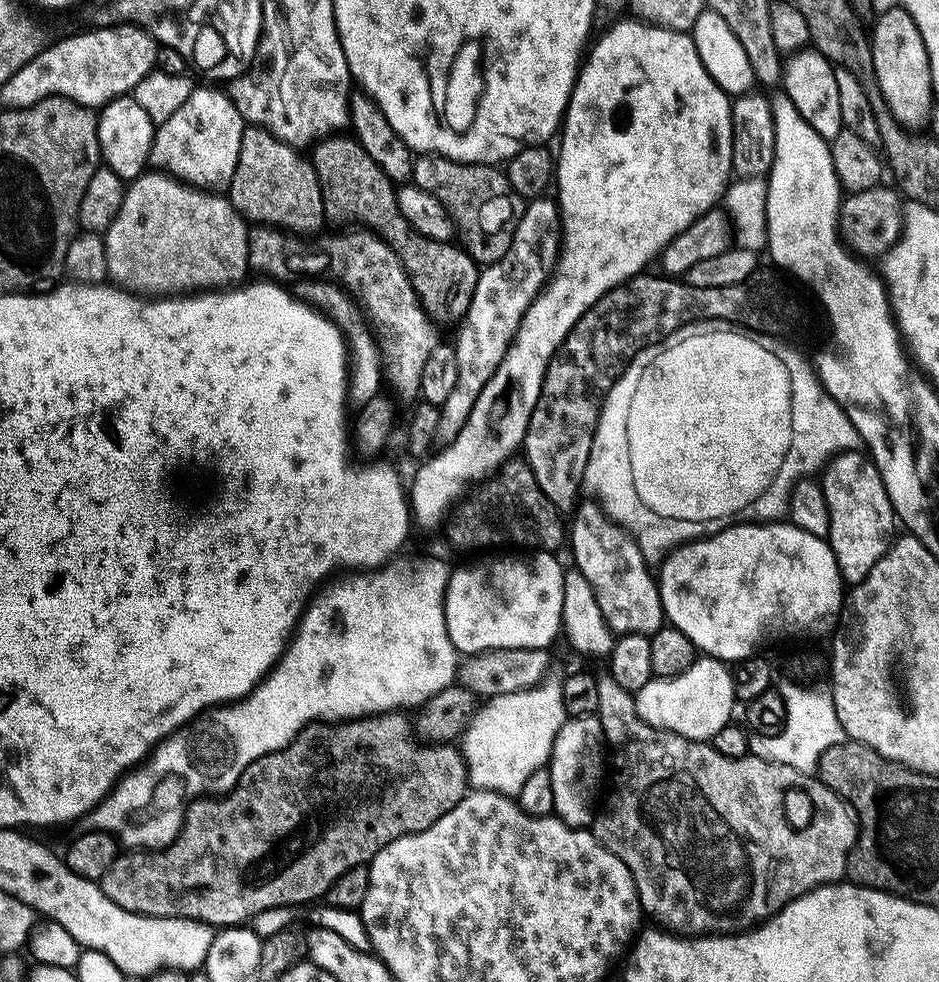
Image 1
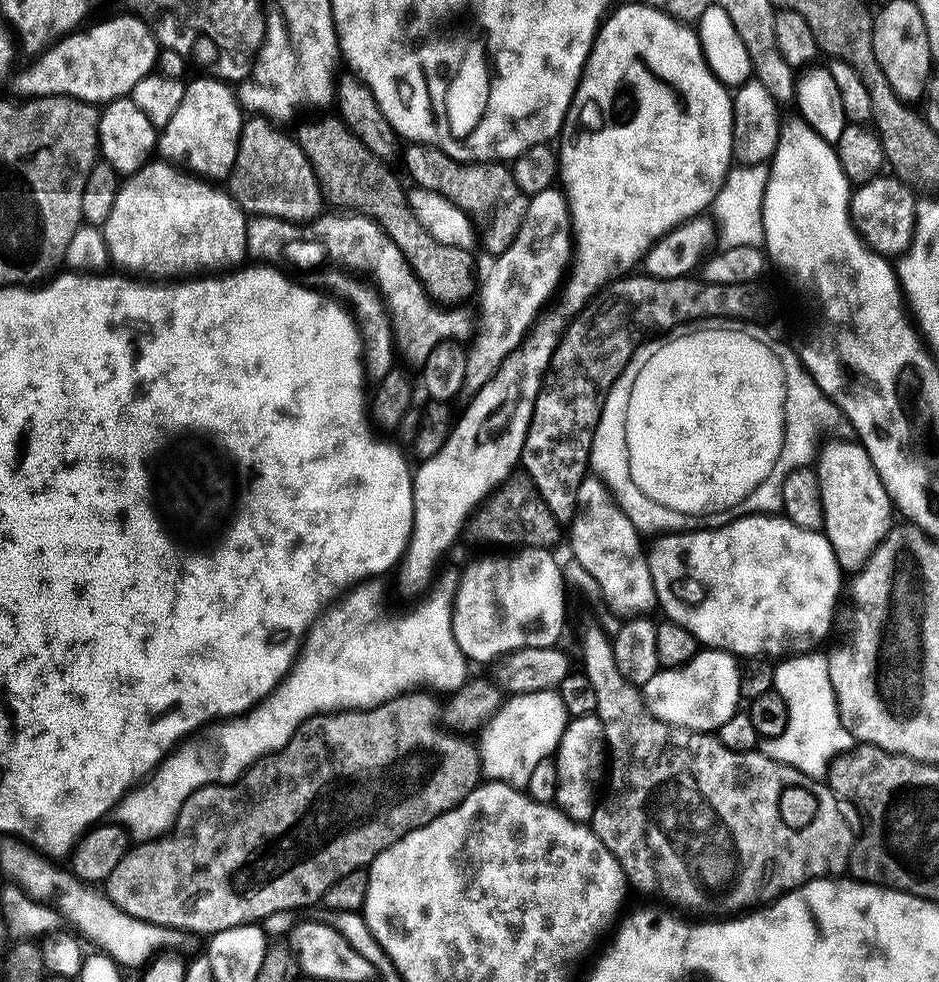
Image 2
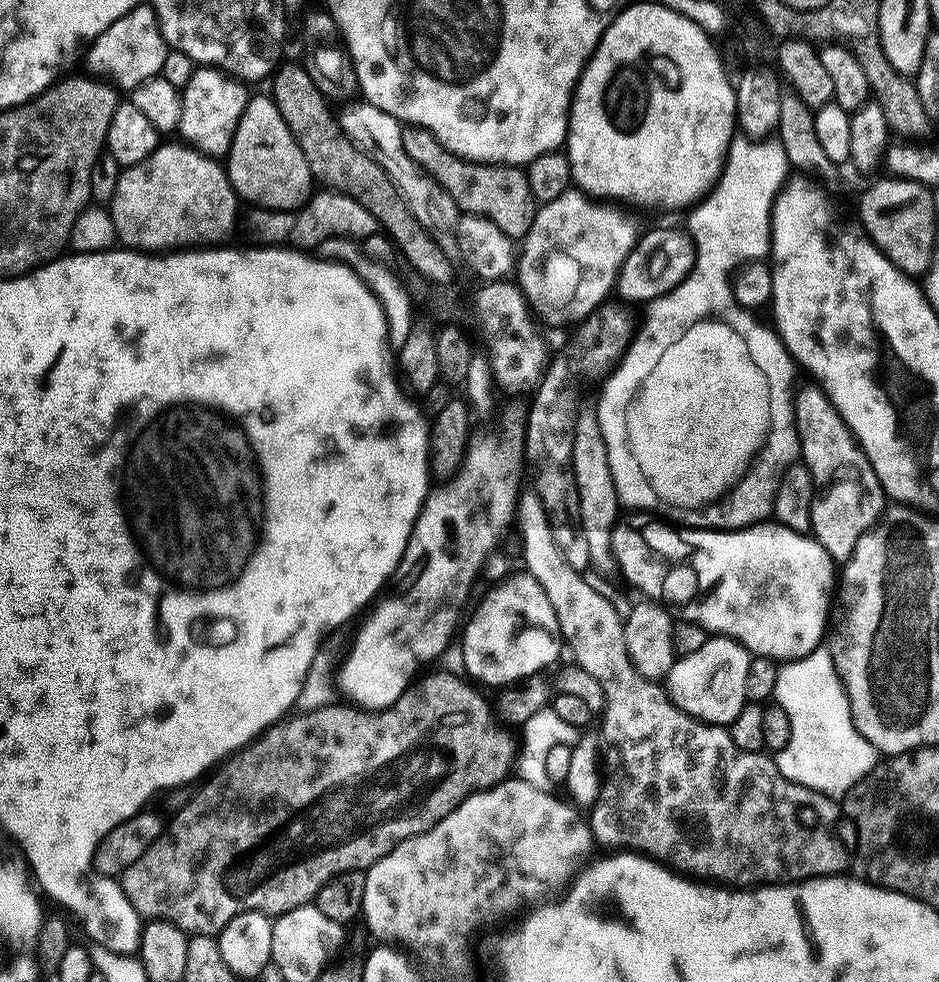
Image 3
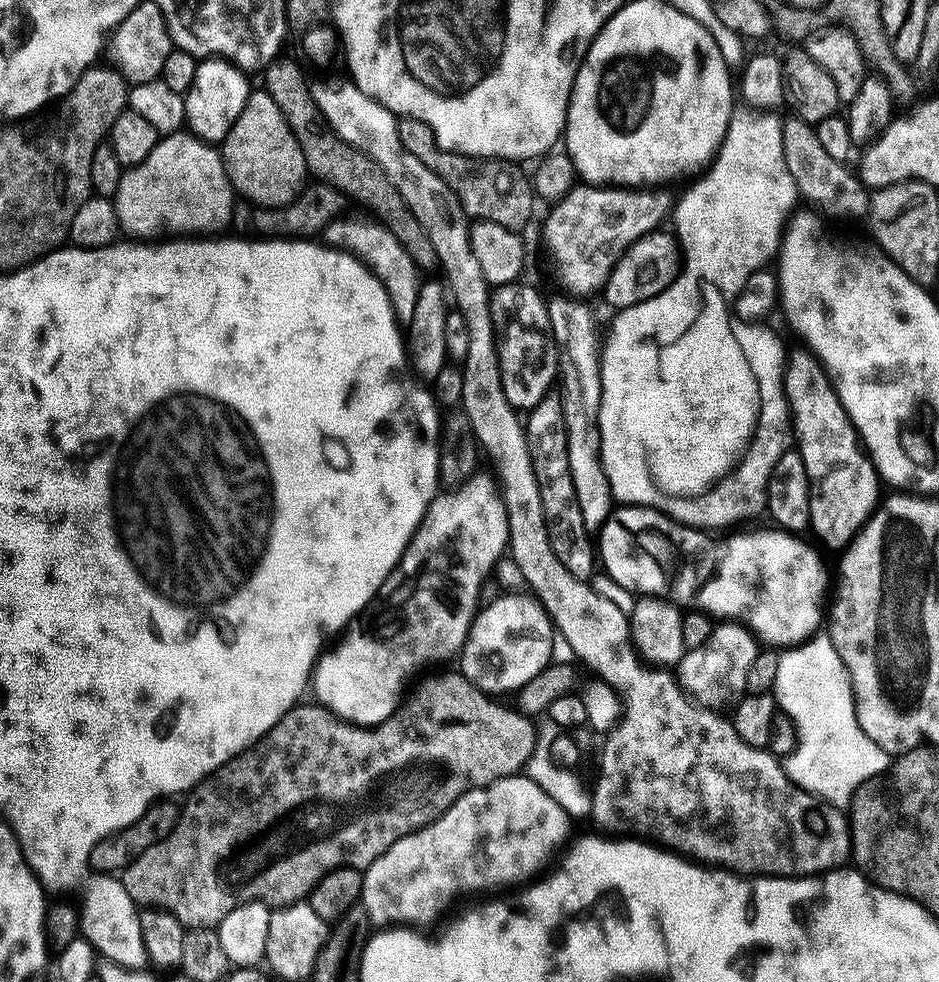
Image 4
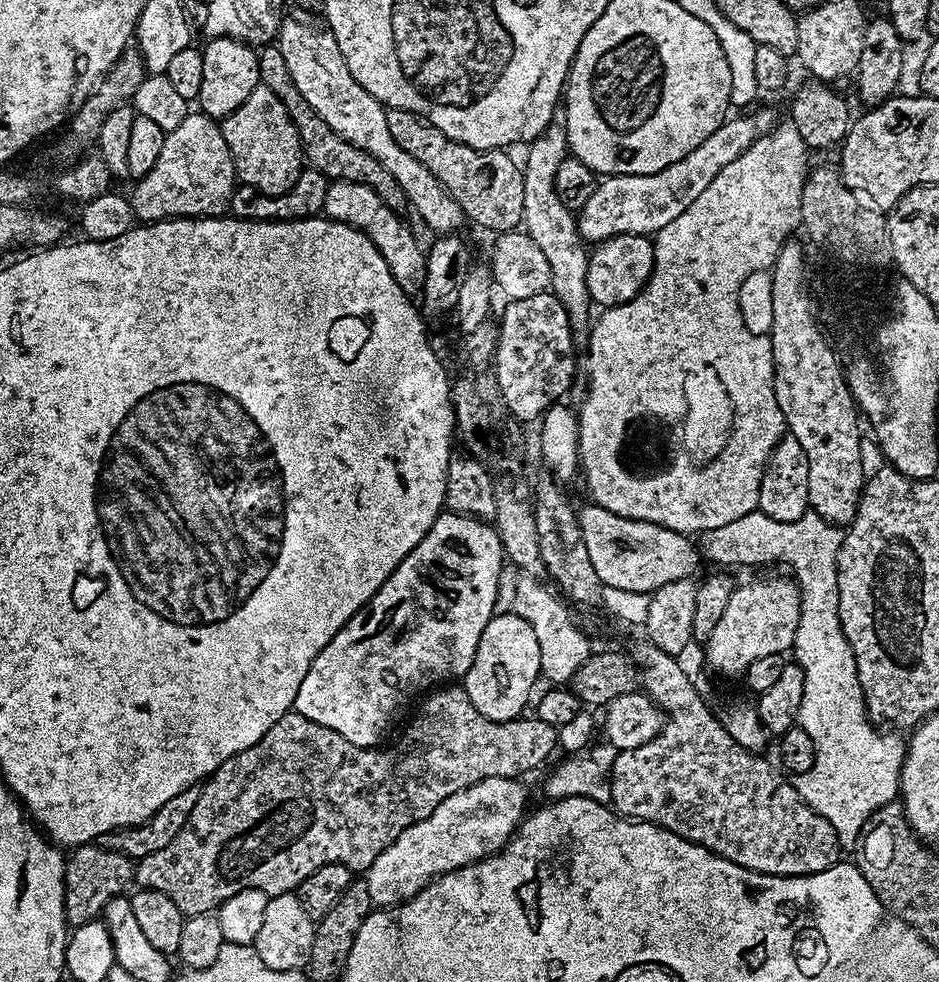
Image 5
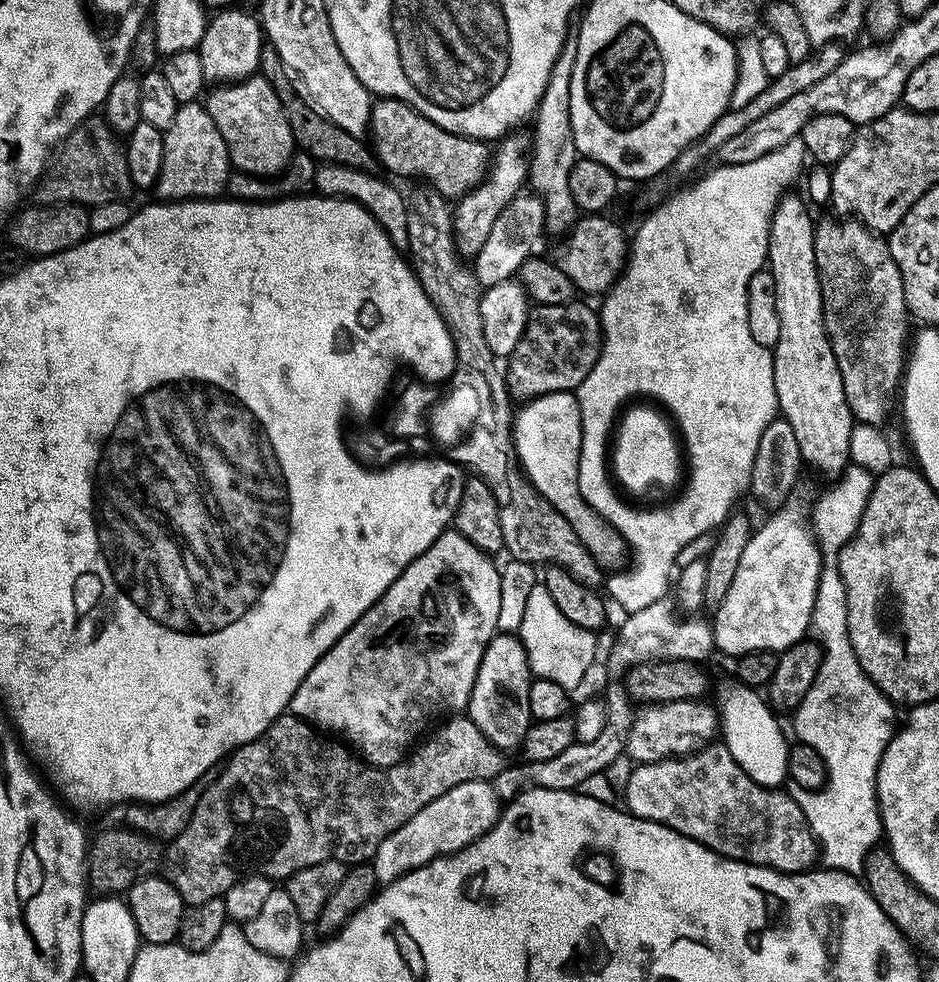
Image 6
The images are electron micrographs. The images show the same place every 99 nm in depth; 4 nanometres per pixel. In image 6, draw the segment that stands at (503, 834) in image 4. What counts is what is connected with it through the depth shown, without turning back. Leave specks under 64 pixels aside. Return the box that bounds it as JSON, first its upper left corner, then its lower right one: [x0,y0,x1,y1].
[370,780,502,885]

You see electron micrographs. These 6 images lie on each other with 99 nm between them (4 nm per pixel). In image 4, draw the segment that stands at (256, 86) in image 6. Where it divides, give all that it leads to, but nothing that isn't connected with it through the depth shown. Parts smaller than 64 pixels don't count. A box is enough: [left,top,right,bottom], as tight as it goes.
[222,90,309,208]

